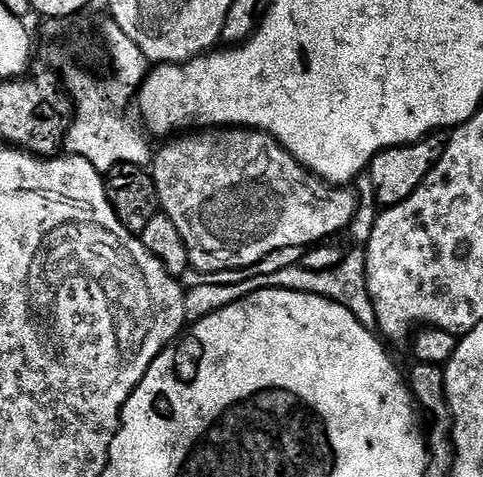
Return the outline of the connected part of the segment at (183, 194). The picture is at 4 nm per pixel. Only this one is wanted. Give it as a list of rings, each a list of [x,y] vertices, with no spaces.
[[[213,128],[184,134],[165,144],[168,145],[161,152],[159,149],[153,155],[152,181],[158,190],[163,215],[178,226],[186,242],[189,265],[200,272],[232,272],[235,268],[260,264],[275,252],[316,244],[342,231],[356,212],[356,196],[348,192],[352,190],[329,184],[303,168],[268,132]]]

